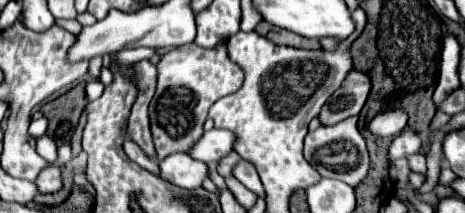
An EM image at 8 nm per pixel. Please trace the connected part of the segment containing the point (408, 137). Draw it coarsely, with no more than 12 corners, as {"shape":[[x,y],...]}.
{"shape":[[403,131],[389,147],[390,163],[421,149],[421,135]]}

